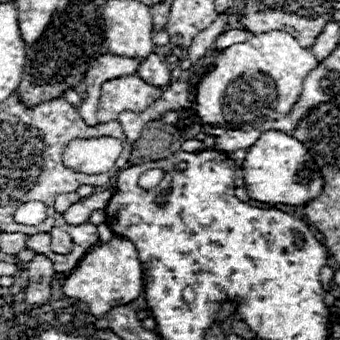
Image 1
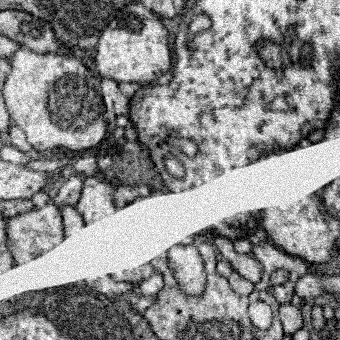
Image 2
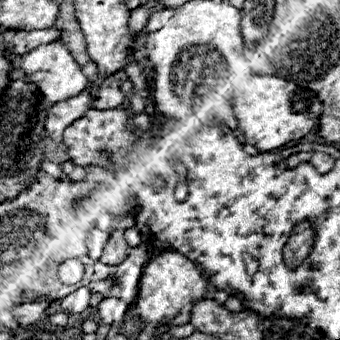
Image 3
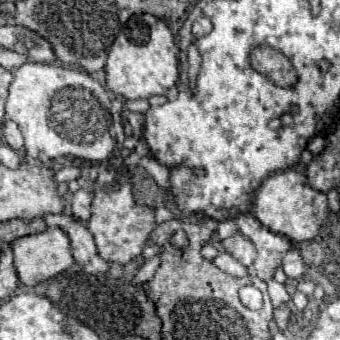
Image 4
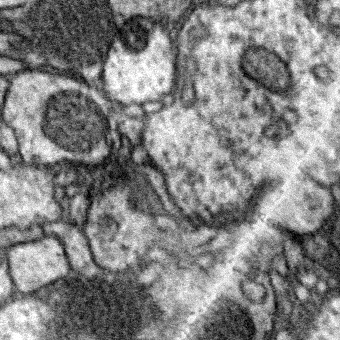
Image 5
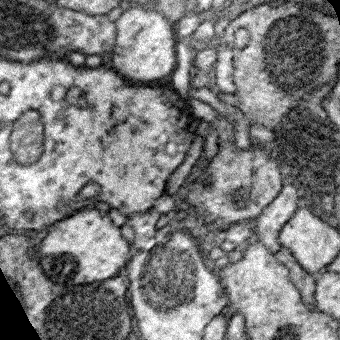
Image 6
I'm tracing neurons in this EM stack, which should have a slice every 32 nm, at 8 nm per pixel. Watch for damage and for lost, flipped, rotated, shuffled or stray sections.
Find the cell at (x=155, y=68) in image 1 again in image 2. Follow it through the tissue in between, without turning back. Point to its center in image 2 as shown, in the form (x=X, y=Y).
(x=70, y=194)

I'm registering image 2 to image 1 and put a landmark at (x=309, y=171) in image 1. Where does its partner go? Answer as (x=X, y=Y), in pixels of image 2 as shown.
(x=125, y=20)

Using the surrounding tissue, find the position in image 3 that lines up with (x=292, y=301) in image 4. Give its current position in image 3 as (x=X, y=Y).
(x=76, y=313)

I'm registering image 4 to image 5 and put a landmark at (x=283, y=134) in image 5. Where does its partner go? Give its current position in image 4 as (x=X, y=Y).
(x=286, y=127)

